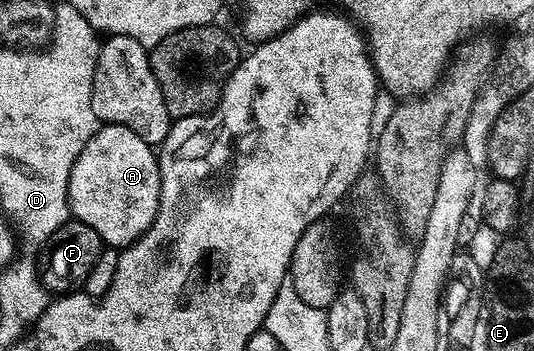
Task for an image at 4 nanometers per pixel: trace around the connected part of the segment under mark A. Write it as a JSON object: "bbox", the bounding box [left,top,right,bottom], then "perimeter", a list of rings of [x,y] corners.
{"bbox":[69,123,161,249],"perimeter":[[[107,123],[98,126],[97,132],[83,145],[83,153],[75,161],[71,169],[69,181],[69,210],[72,218],[83,225],[91,225],[95,233],[99,233],[102,244],[109,243],[116,249],[124,249],[134,243],[155,221],[159,205],[159,189],[161,188],[161,165],[158,156],[153,155],[154,148],[139,133],[131,133],[123,125]]]}

